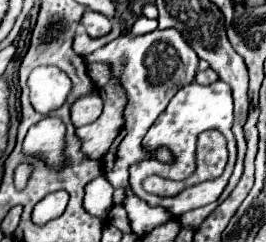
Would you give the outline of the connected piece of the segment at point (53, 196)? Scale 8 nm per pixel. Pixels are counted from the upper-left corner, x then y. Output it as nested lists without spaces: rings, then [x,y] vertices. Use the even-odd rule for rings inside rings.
[[[54,191],[50,195],[46,195],[42,201],[36,203],[34,211],[32,211],[32,221],[36,225],[44,225],[50,219],[56,219],[64,213],[68,203],[68,193],[66,191]]]

